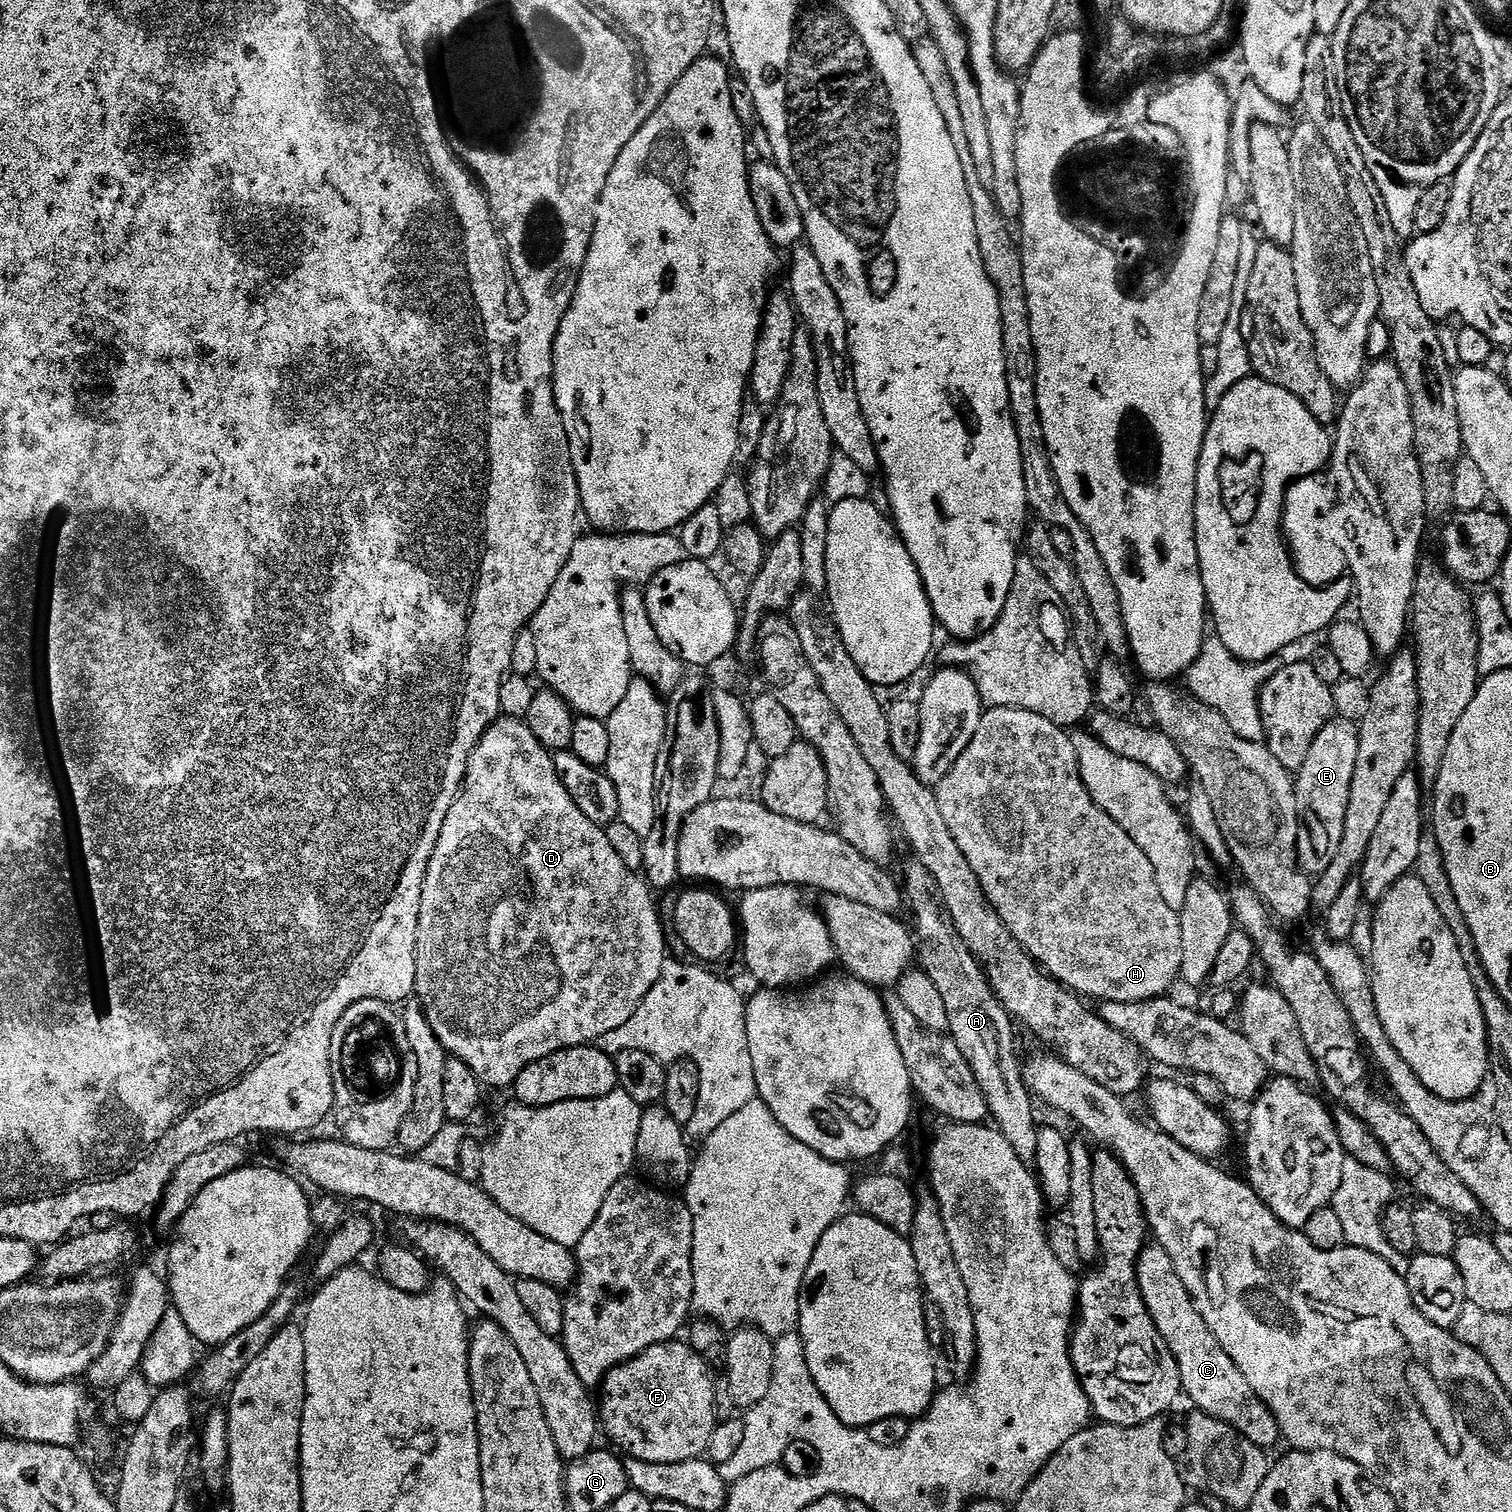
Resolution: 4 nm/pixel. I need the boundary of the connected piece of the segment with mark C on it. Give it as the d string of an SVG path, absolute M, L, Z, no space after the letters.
M1149 1243L1141 1250L1136 1263L1136 1277L1146 1310L1150 1310L1150 1318L1154 1318L1158 1334L1162 1334L1166 1346L1170 1346L1178 1362L1183 1395L1189 1396L1199 1411L1237 1428L1259 1448L1272 1450L1276 1443L1281 1443L1280 1427L1274 1414L1260 1401L1258 1394L1250 1390L1250 1382L1242 1378L1242 1370L1234 1366L1230 1354L1222 1350L1218 1338L1214 1338L1210 1326L1204 1320L1197 1301L1186 1290L1182 1278L1178 1278L1170 1254L1166 1254L1159 1243Z

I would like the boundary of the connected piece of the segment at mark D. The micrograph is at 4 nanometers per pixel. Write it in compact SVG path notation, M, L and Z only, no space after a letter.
M523 719L516 724L502 724L497 720L485 732L472 752L460 795L450 806L450 814L442 826L442 834L426 870L416 943L415 995L423 1004L429 1024L447 1055L464 1062L479 1077L480 1083L488 1088L515 1085L518 1074L522 1074L526 1066L558 1050L595 1045L603 1036L610 1034L610 1030L618 1030L618 1026L630 1022L634 1010L638 1010L662 974L666 959L664 928L652 901L653 889L628 869L627 862L620 857L619 850L604 832L607 831L601 825L590 822L590 818L578 810L574 798L570 798L566 786L562 786L553 753L534 738Z

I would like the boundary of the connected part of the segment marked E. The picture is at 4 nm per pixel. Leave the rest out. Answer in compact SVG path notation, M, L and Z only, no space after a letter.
M1329 719L1316 735L1306 760L1294 776L1296 801L1299 804L1297 830L1299 867L1308 874L1319 874L1328 866L1344 829L1346 806L1350 802L1350 782L1358 756L1355 727L1344 720Z

